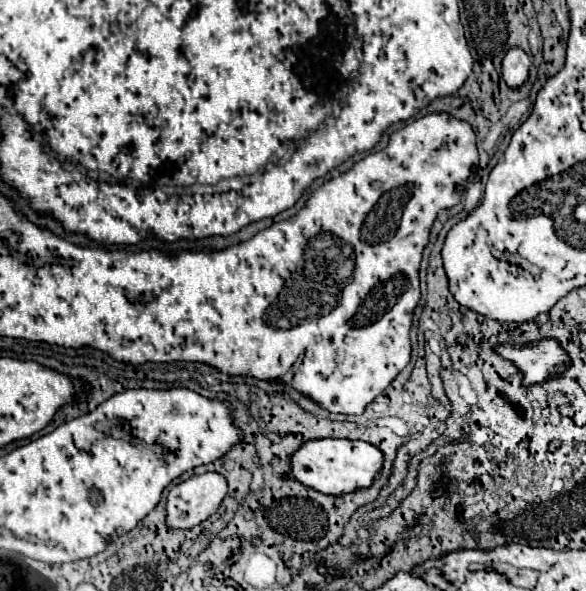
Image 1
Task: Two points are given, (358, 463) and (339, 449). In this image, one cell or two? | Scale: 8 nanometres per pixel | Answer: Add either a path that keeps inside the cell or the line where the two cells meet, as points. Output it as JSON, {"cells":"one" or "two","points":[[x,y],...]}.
{"cells":"one","points":[[348,457]]}

